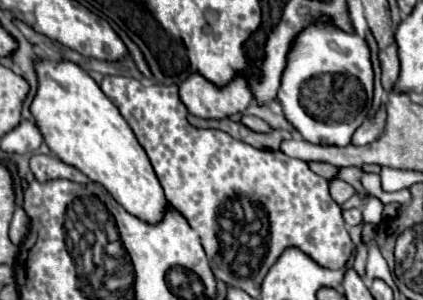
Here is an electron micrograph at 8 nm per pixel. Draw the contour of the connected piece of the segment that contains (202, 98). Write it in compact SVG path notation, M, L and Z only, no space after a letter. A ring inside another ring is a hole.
M191 73L181 85L179 95L189 113L201 119L223 119L243 113L253 99L243 73L237 73L227 85L219 87L199 73Z

